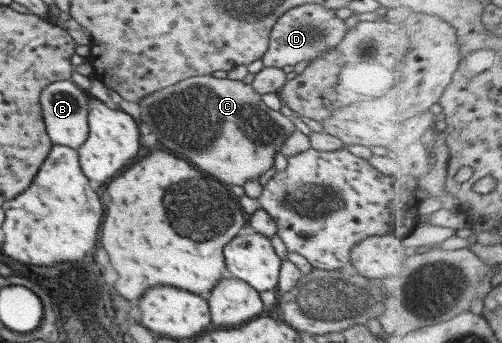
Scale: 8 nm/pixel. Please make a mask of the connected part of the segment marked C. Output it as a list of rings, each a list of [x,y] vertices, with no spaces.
[[[211,75],[193,76],[159,92],[153,92],[139,101],[137,122],[141,123],[143,131],[151,130],[155,133],[159,145],[173,151],[179,159],[185,159],[187,155],[191,163],[195,163],[195,167],[212,175],[227,187],[242,186],[247,179],[258,178],[272,166],[273,157],[282,141],[296,130],[289,117],[269,109],[264,102],[264,97],[241,81]]]

